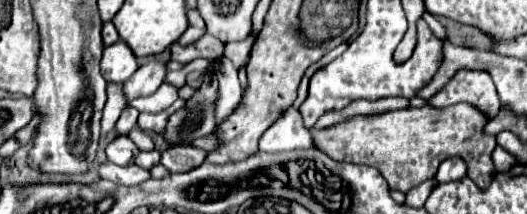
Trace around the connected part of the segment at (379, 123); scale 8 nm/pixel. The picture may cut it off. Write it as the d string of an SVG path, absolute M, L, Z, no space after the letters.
M454 104L448 108L432 108L432 106L422 106L422 108L404 108L404 110L394 110L394 112L384 112L384 114L374 114L374 116L354 116L348 118L340 124L316 130L312 128L312 138L314 146L320 148L324 154L328 154L334 160L340 162L356 162L356 164L366 164L374 166L388 186L392 190L408 192L420 182L426 182L428 178L434 178L440 162L444 162L450 156L458 156L468 164L468 178L472 178L482 190L492 182L490 172L494 176L494 164L492 164L492 150L496 146L496 138L484 134L484 124L488 118L474 106L470 104Z

